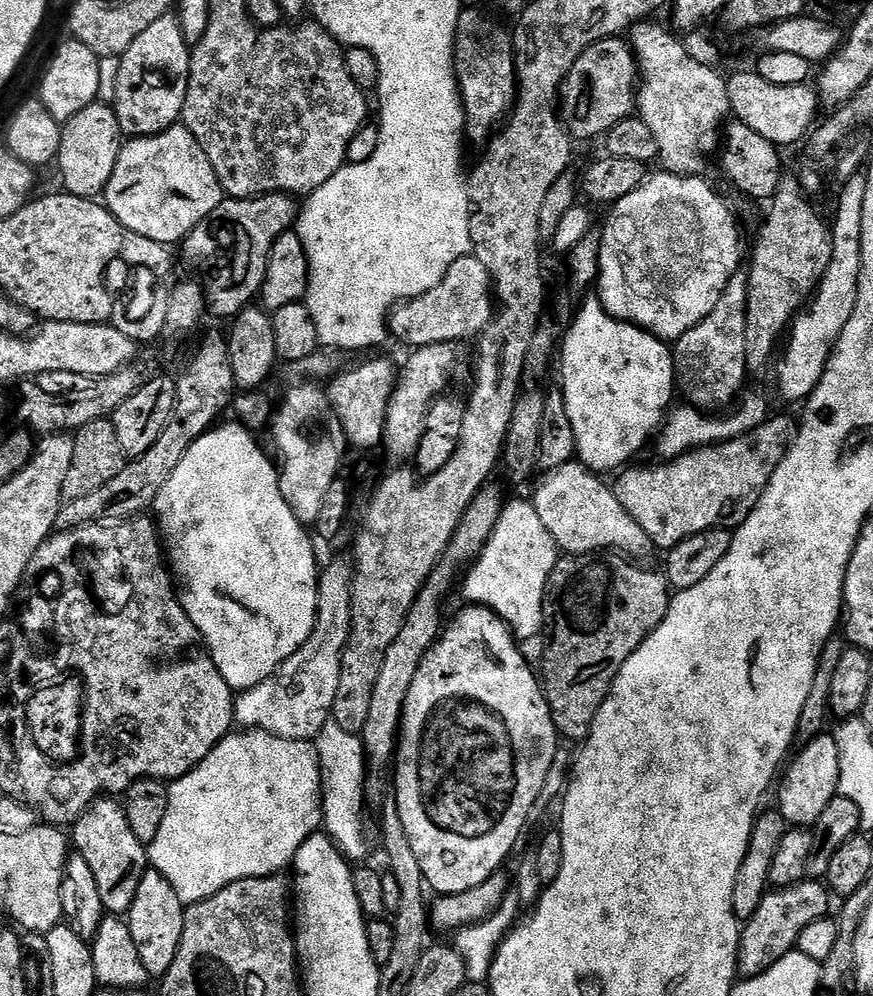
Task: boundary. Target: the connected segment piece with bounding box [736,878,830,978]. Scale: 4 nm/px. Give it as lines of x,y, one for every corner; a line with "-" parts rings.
811,878
798,884
791,884
789,888
777,888
769,891
764,900
754,910
754,914
743,925
740,934
740,949
736,955
736,967
741,977
757,976
778,958
793,951
799,945
802,930
810,926
810,922
823,920
829,915
828,900
830,893
823,883

